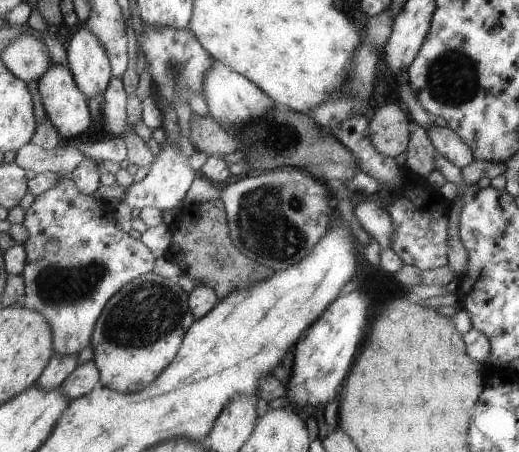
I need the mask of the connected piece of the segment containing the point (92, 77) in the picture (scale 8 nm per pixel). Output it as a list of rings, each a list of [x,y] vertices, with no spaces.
[[[86,25],[73,35],[66,49],[69,67],[88,99],[105,95],[113,79],[113,65],[102,42]]]

